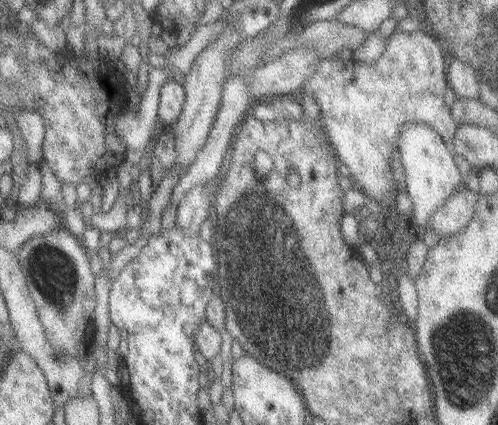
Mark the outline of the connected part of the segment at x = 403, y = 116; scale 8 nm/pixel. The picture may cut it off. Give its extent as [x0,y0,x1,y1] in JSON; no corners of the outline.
[292,29,457,205]

